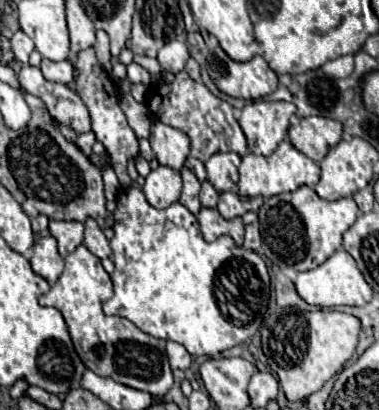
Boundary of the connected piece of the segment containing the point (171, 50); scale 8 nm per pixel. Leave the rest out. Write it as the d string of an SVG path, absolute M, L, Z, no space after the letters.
M169 41L157 55L157 61L159 61L161 69L169 71L173 75L183 71L187 59L189 59L189 49L181 41Z

